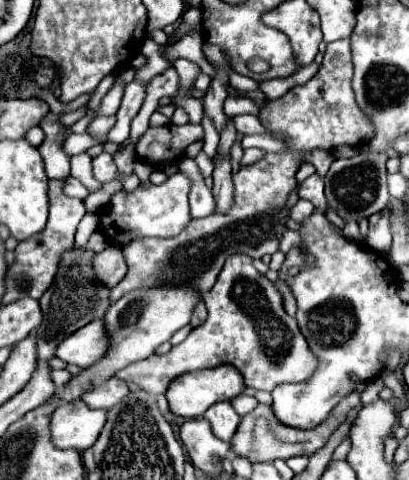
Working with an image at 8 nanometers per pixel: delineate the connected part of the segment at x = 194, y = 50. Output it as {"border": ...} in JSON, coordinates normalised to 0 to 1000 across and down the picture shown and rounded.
{"border":[[[465,67],[423,94],[411,94],[403,104],[406,121],[421,131],[435,121],[452,121],[479,129],[501,154],[521,160],[526,156],[523,140],[499,123],[494,108],[496,75],[484,67]]]}

